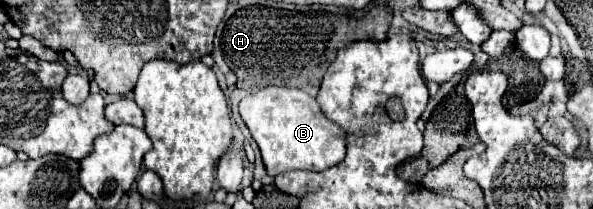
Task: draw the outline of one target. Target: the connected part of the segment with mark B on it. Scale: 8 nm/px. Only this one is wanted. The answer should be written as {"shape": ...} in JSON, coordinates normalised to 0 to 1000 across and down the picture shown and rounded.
{"shape":[[[469,411],[442,421],[432,450],[422,450],[422,459],[408,469],[405,555],[415,584],[415,603],[422,612],[425,660],[432,670],[432,689],[442,727],[449,823],[459,852],[476,833],[476,823],[486,823],[486,813],[550,813],[550,804],[560,804],[560,794],[573,785],[583,746],[580,622],[570,593],[556,584],[543,545],[543,526],[536,517],[536,488],[503,421],[469,421]]]}

